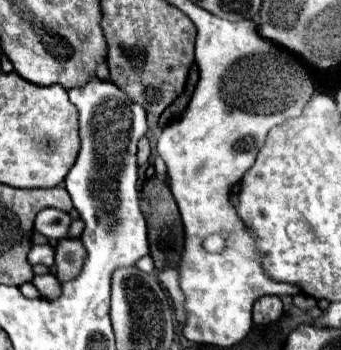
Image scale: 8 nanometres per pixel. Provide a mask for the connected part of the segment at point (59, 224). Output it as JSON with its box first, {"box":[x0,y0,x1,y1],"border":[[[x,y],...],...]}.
{"box":[35,208,71,240],"border":[[[45,208],[35,218],[35,232],[39,232],[45,238],[61,240],[68,235],[69,224],[71,224],[71,216],[67,212]]]}

